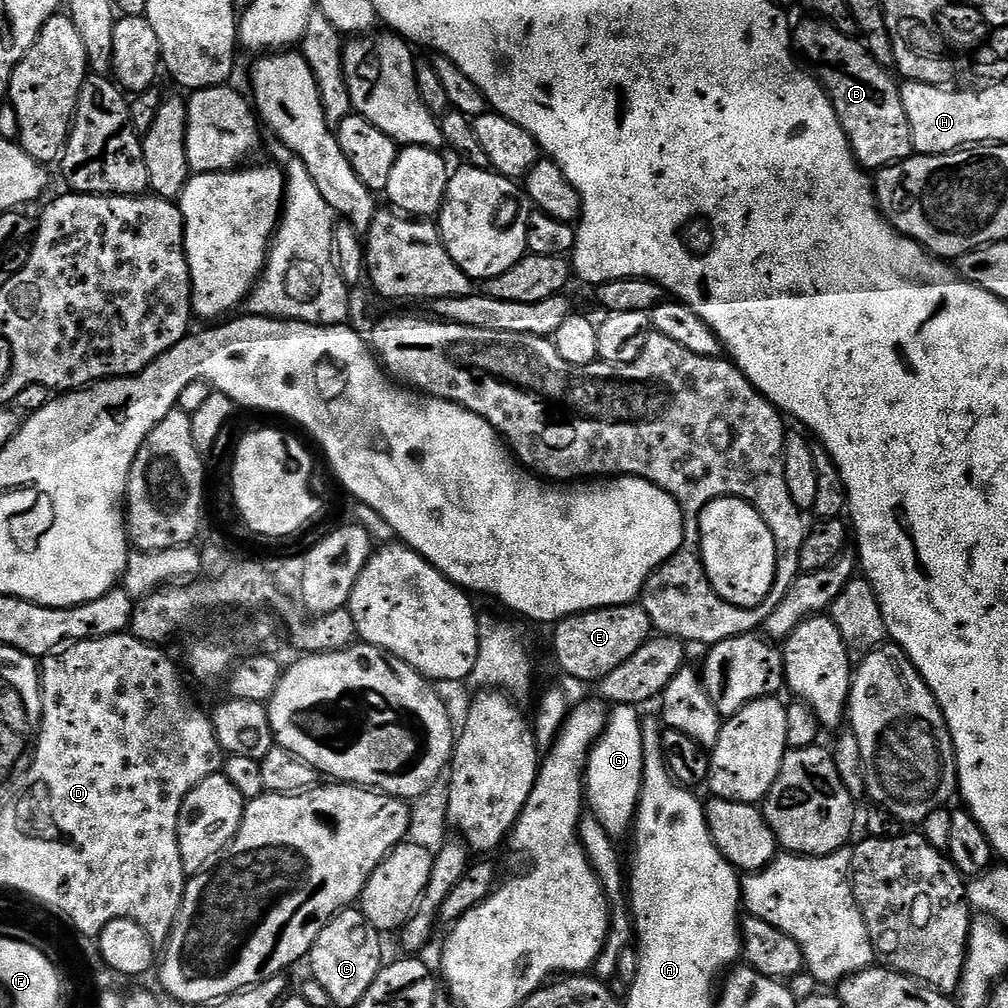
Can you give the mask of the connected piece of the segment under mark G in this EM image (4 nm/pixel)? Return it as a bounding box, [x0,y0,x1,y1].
[584,704,644,838]

